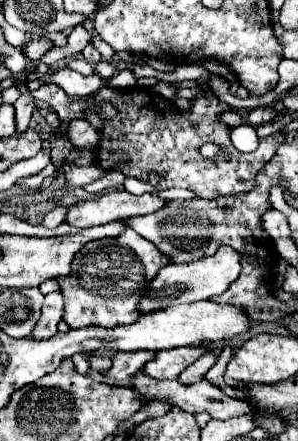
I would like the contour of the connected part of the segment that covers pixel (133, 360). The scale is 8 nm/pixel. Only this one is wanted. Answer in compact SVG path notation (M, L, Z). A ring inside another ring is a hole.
M118 351L118 355L114 353L112 357L112 369L106 373L112 379L128 379L132 375L132 371L142 369L148 361L152 361L156 357L154 351Z

